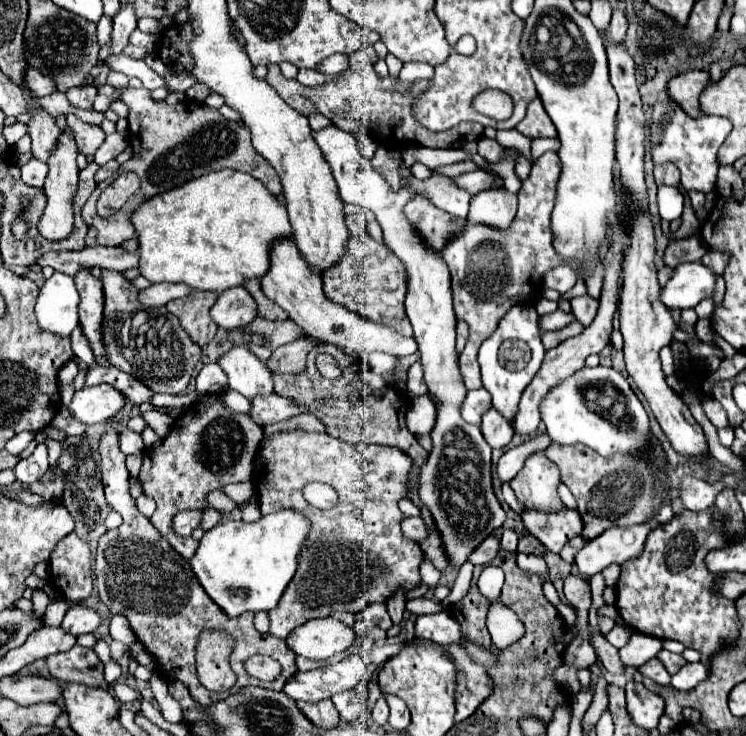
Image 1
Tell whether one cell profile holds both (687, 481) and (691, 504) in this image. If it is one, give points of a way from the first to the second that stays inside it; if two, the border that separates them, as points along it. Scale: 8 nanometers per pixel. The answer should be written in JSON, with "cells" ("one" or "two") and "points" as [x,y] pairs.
{"cells":"one","points":[[689,493]]}

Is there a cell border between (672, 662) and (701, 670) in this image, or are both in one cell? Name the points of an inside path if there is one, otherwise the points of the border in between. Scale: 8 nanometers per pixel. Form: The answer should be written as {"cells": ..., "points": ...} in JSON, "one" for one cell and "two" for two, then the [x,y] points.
{"cells":"two","points":[[672,675],[677,674],[677,671],[680,671],[681,667],[684,667],[686,664],[689,663]]}

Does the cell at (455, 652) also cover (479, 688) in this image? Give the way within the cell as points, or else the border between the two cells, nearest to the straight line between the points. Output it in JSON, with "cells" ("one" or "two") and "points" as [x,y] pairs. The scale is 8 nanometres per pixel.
{"cells":"one","points":[[471,678],[478,689]]}

